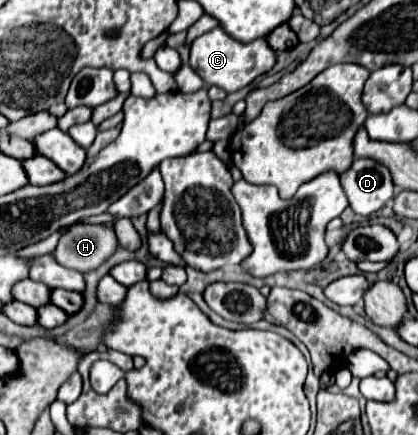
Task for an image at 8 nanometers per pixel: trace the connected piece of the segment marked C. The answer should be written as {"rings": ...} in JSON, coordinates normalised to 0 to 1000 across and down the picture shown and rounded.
{"rings":[[[524,60],[486,83],[476,83],[457,106],[457,156],[481,175],[481,184],[495,198],[524,198],[538,211],[567,211],[586,198],[596,198],[615,175],[639,170],[663,143],[658,120],[644,110],[634,92],[615,97],[567,97],[562,87],[548,87],[538,69]]]}

